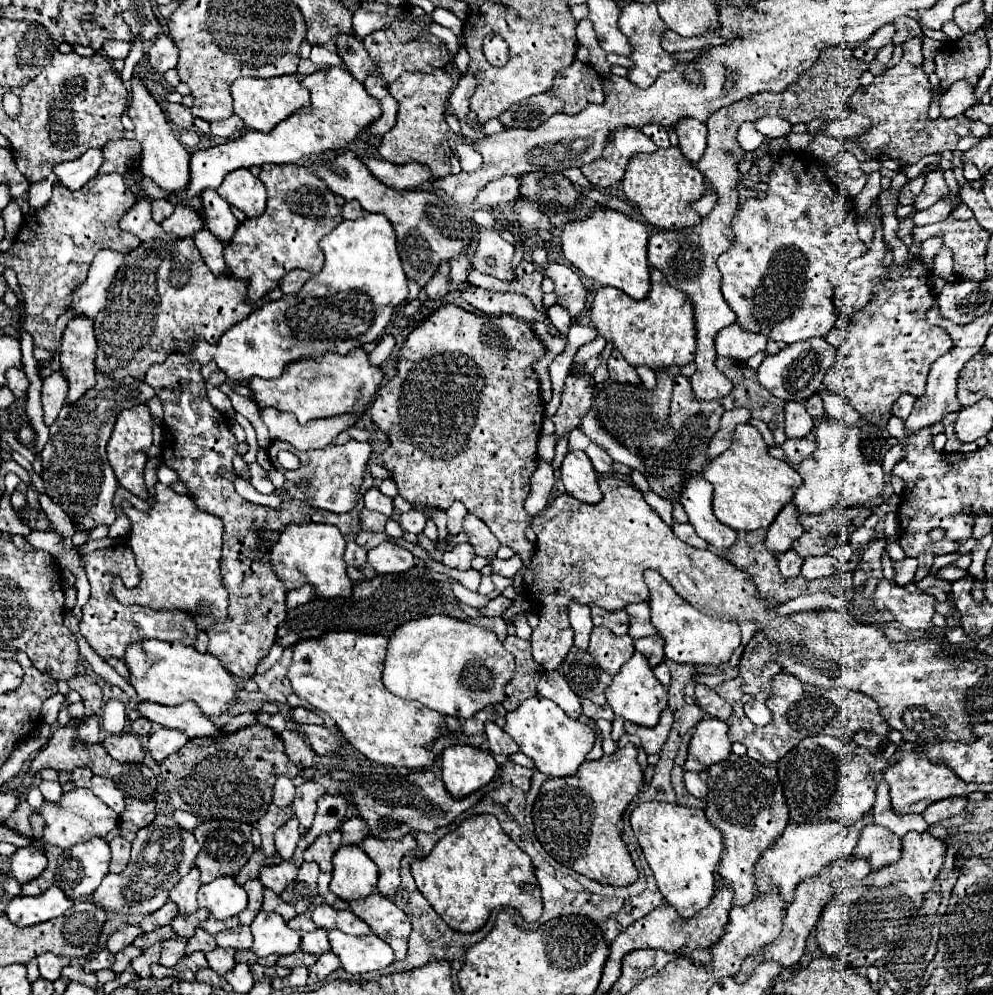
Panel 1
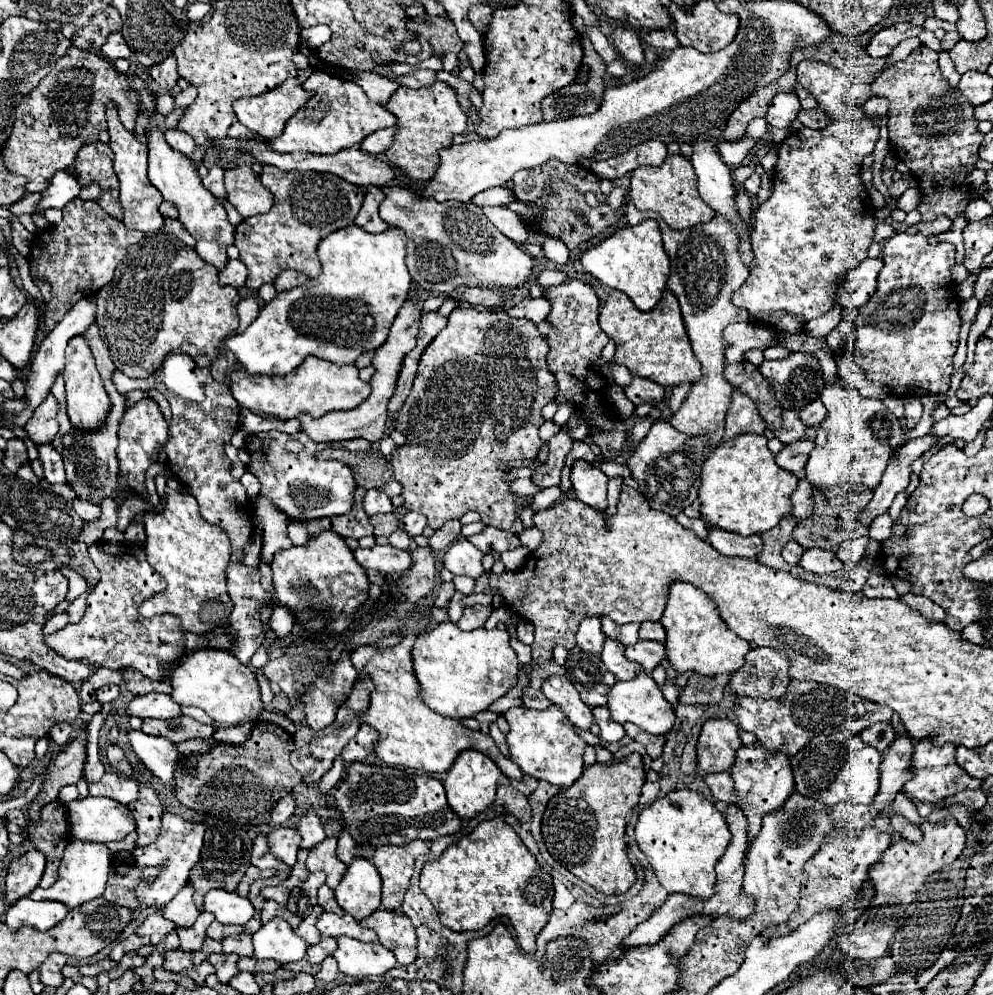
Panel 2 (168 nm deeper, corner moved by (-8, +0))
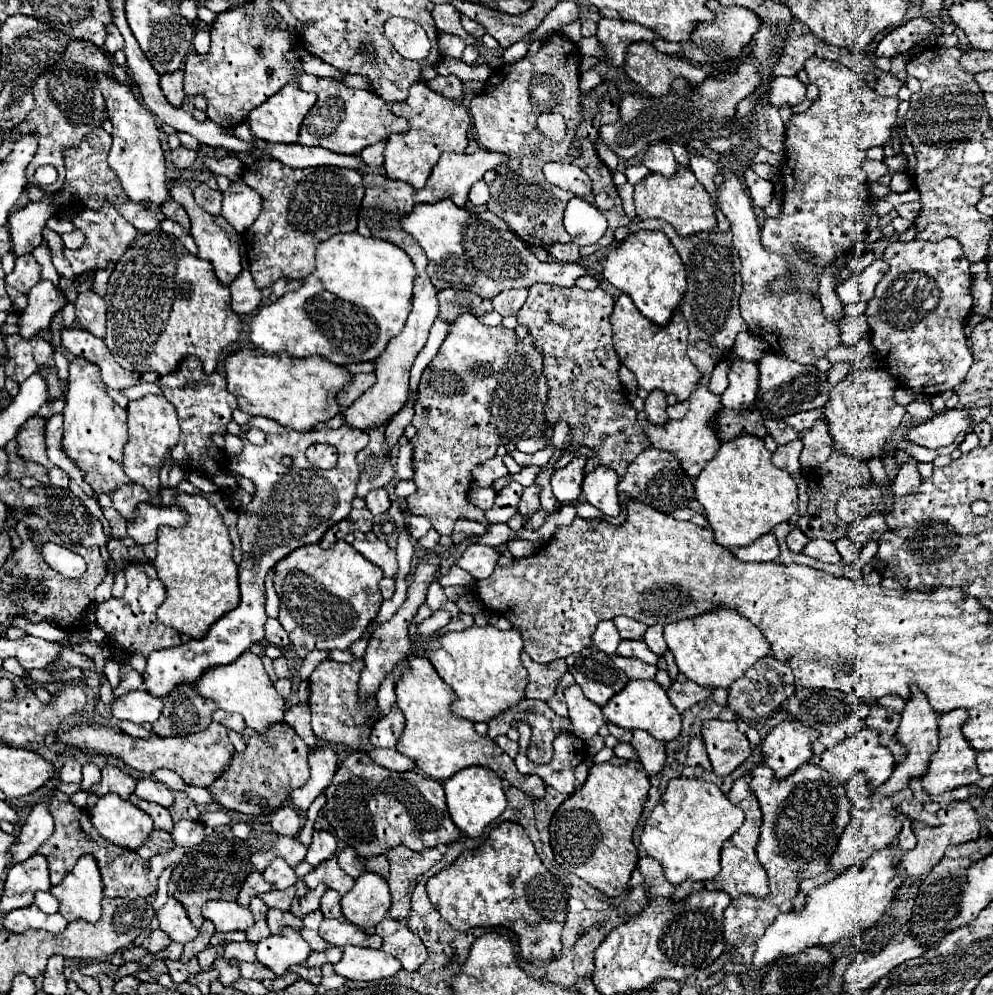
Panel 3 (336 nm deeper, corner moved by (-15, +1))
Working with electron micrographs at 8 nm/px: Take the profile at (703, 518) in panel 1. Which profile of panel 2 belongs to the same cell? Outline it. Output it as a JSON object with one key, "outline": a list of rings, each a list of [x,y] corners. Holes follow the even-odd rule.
{"outline":[[[719,527],[709,529],[709,543],[727,557],[749,557],[753,559],[761,551],[761,537],[747,535],[741,537],[737,533],[729,533]]]}

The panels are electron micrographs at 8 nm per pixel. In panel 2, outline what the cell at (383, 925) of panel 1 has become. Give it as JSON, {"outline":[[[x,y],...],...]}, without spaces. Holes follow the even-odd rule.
{"outline":[[[377,909],[361,921],[361,925],[375,929],[379,943],[395,953],[401,965],[409,965],[417,959],[417,935],[415,927],[405,913]]]}

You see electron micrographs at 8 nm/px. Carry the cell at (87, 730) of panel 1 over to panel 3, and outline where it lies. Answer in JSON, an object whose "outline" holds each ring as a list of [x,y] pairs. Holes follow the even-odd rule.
{"outline":[[[48,798],[34,806],[34,810],[28,814],[20,834],[16,836],[16,844],[10,846],[10,856],[12,856],[12,864],[22,862],[26,858],[30,858],[40,844],[44,844],[44,840],[48,840],[48,836],[52,836],[52,816],[48,812]]]}

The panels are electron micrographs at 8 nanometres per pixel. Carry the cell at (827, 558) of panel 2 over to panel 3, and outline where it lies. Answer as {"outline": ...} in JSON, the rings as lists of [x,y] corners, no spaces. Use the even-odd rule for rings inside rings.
{"outline":[[[822,538],[810,540],[804,546],[804,554],[808,554],[810,558],[816,558],[816,560],[824,560],[824,562],[840,562],[840,554],[836,552],[836,546]]]}

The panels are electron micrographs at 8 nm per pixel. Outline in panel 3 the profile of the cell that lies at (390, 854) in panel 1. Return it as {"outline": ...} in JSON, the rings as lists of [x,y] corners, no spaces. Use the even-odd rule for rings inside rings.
{"outline":[[[394,848],[392,852],[386,852],[386,858],[390,862],[390,876],[386,880],[392,894],[390,916],[394,920],[406,920],[410,916],[410,894],[418,884],[416,878],[440,862],[442,854],[436,848],[422,852]]]}

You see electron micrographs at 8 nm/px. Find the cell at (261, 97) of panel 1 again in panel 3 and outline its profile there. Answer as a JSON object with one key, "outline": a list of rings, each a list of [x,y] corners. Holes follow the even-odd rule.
{"outline":[[[286,84],[274,96],[270,96],[264,104],[260,104],[248,114],[250,130],[256,138],[266,140],[270,144],[296,144],[300,124],[304,116],[308,114],[308,110],[314,106],[314,102],[316,102],[316,94],[302,92],[296,84]]]}

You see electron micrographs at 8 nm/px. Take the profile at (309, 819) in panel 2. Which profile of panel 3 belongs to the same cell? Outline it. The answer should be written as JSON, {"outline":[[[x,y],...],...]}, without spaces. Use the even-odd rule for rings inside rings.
{"outline":[[[314,830],[314,840],[312,846],[308,848],[306,862],[316,868],[328,858],[332,858],[334,854],[336,854],[336,838],[324,830]]]}

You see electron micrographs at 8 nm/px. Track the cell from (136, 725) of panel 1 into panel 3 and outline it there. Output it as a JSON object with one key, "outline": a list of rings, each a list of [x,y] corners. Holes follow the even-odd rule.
{"outline":[[[182,682],[176,686],[176,690],[164,696],[164,708],[160,712],[160,718],[152,724],[152,730],[158,736],[200,732],[212,722],[214,710],[216,704],[212,700],[202,698],[196,692],[194,682]]]}

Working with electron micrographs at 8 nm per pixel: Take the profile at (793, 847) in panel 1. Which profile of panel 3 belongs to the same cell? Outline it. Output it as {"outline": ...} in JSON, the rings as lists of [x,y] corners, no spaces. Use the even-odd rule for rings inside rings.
{"outline":[[[916,684],[910,686],[910,698],[908,698],[908,702],[906,702],[906,706],[902,710],[902,722],[900,722],[900,728],[896,732],[896,738],[908,750],[906,760],[894,768],[892,778],[888,782],[885,782],[873,792],[872,798],[870,798],[872,802],[880,801],[884,799],[884,796],[890,796],[890,794],[906,788],[912,782],[912,776],[922,776],[926,772],[926,768],[928,768],[930,756],[938,748],[938,714],[932,710],[928,698],[924,696],[924,692]]]}

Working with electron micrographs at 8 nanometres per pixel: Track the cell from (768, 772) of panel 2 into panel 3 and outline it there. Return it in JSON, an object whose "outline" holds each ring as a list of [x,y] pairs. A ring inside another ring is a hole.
{"outline":[[[784,720],[784,722],[780,722],[778,726],[774,726],[774,730],[762,742],[762,758],[766,758],[764,764],[774,770],[776,778],[790,776],[800,764],[804,764],[804,762],[808,762],[812,758],[812,742],[818,736],[820,736],[818,730],[814,730],[810,726],[804,726],[798,720],[788,720],[788,722]]]}

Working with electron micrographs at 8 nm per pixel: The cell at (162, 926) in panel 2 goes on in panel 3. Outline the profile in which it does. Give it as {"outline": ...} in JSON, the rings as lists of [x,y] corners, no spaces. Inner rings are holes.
{"outline":[[[154,930],[154,932],[152,932],[152,934],[142,942],[142,946],[144,946],[148,952],[152,952],[152,954],[164,950],[168,944],[170,944],[168,936],[164,936],[160,930]]]}

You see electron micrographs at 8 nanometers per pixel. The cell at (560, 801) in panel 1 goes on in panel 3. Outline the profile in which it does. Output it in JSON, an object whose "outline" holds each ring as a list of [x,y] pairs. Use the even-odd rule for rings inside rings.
{"outline":[[[610,758],[608,762],[594,764],[584,786],[552,816],[550,844],[556,862],[606,896],[624,894],[638,864],[638,850],[632,844],[632,832],[640,820],[648,790],[650,782],[638,760]]]}

